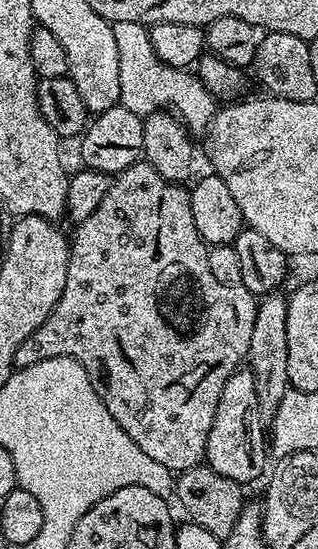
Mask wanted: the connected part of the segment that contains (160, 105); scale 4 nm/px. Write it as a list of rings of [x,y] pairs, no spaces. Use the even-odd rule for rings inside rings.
[[[116,22],[113,26],[116,34],[116,54],[120,54],[121,107],[132,110],[132,114],[143,118],[153,112],[173,110],[187,128],[198,134],[205,133],[214,118],[216,98],[202,85],[197,75],[193,71],[173,68],[160,62],[160,58],[156,58],[156,50],[152,50],[147,25]]]

